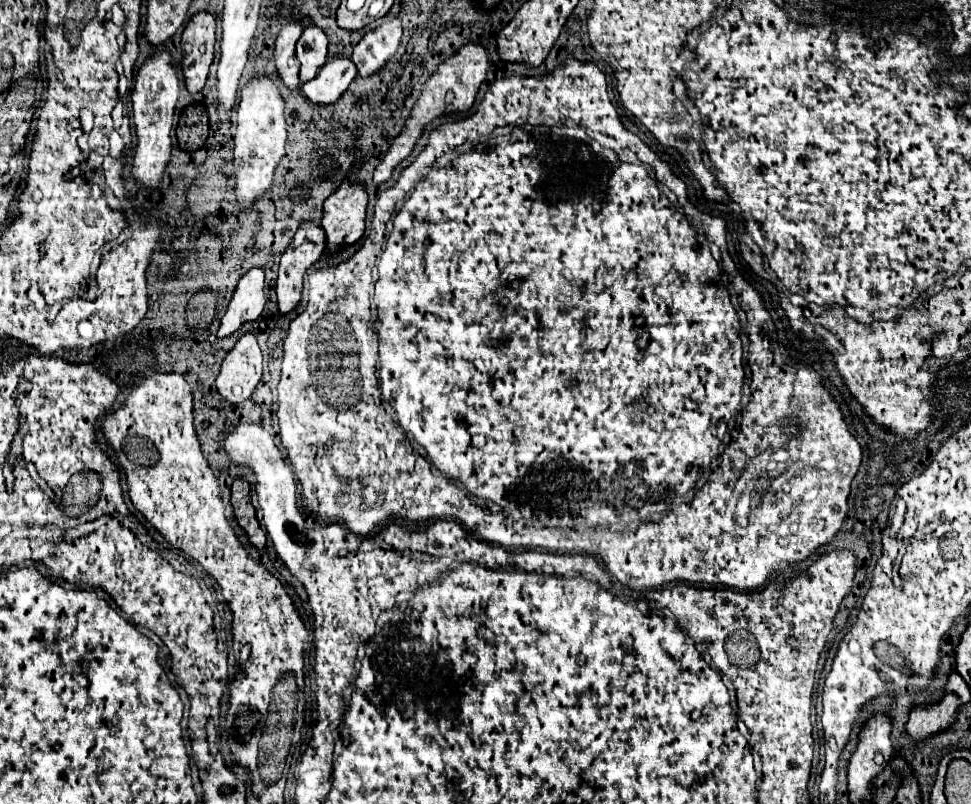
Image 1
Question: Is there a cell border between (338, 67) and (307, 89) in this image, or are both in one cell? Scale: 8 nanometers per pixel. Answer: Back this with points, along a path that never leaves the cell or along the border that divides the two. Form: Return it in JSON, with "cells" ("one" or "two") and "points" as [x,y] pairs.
{"cells":"one","points":[[322,79]]}

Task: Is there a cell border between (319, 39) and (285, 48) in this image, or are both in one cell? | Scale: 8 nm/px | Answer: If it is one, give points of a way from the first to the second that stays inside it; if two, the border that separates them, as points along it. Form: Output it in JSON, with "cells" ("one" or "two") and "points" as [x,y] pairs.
{"cells":"two","points":[[302,83],[299,80],[300,63],[298,63],[298,58],[295,52],[297,42],[299,41],[299,38],[302,36],[304,29]]}

